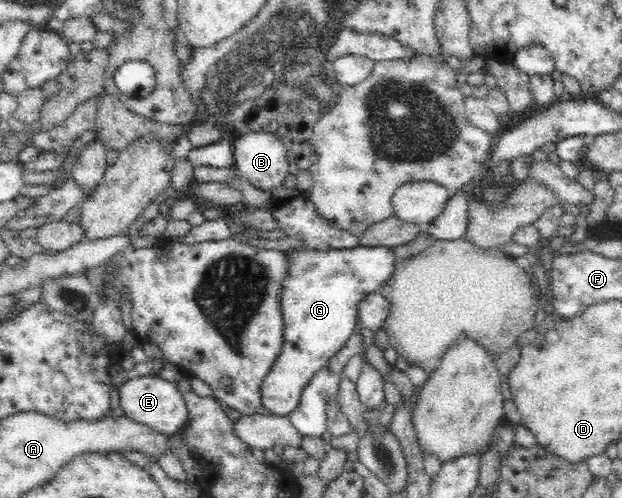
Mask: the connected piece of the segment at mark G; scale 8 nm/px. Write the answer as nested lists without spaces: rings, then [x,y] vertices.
[[[360,246],[351,248],[351,249],[342,249],[342,250],[304,250],[304,248],[299,247],[298,249],[294,249],[294,251],[289,251],[286,253],[287,259],[289,260],[289,271],[286,273],[286,277],[284,277],[284,281],[282,281],[282,289],[280,289],[280,308],[282,308],[282,318],[284,318],[284,341],[282,345],[282,349],[274,361],[274,365],[270,368],[270,371],[266,374],[264,381],[262,381],[261,387],[261,403],[262,406],[268,409],[270,414],[287,416],[292,413],[294,409],[300,404],[301,394],[308,385],[308,382],[312,379],[312,376],[322,367],[326,366],[328,363],[328,359],[332,358],[333,355],[336,355],[342,348],[343,345],[350,339],[352,333],[359,329],[358,326],[358,316],[356,315],[357,308],[359,307],[359,303],[368,295],[369,293],[381,291],[384,287],[387,287],[386,282],[392,277],[394,274],[394,269],[398,263],[396,255],[392,248],[388,247],[368,247],[368,246]]]

